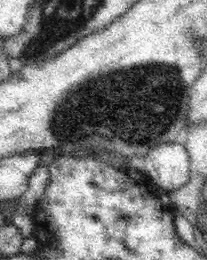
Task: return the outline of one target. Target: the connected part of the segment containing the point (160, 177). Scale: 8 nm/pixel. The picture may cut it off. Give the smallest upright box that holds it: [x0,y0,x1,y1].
[144,140,189,191]

